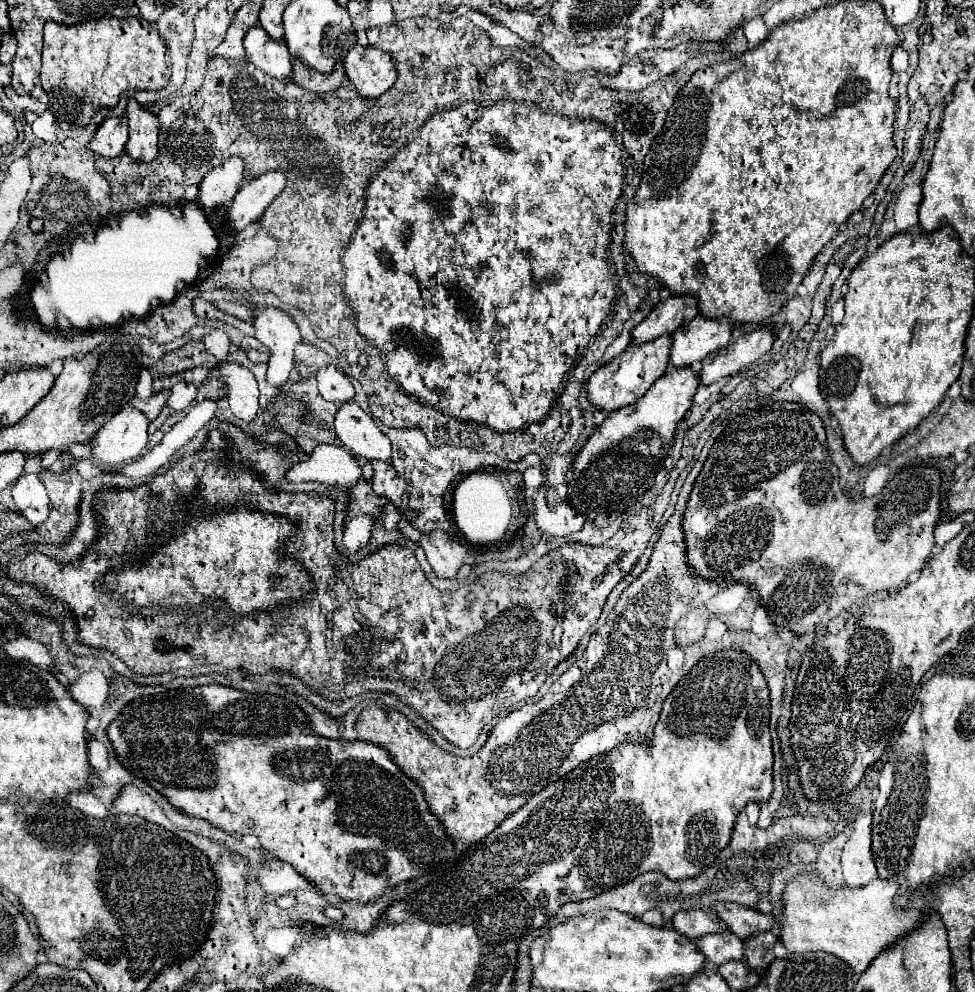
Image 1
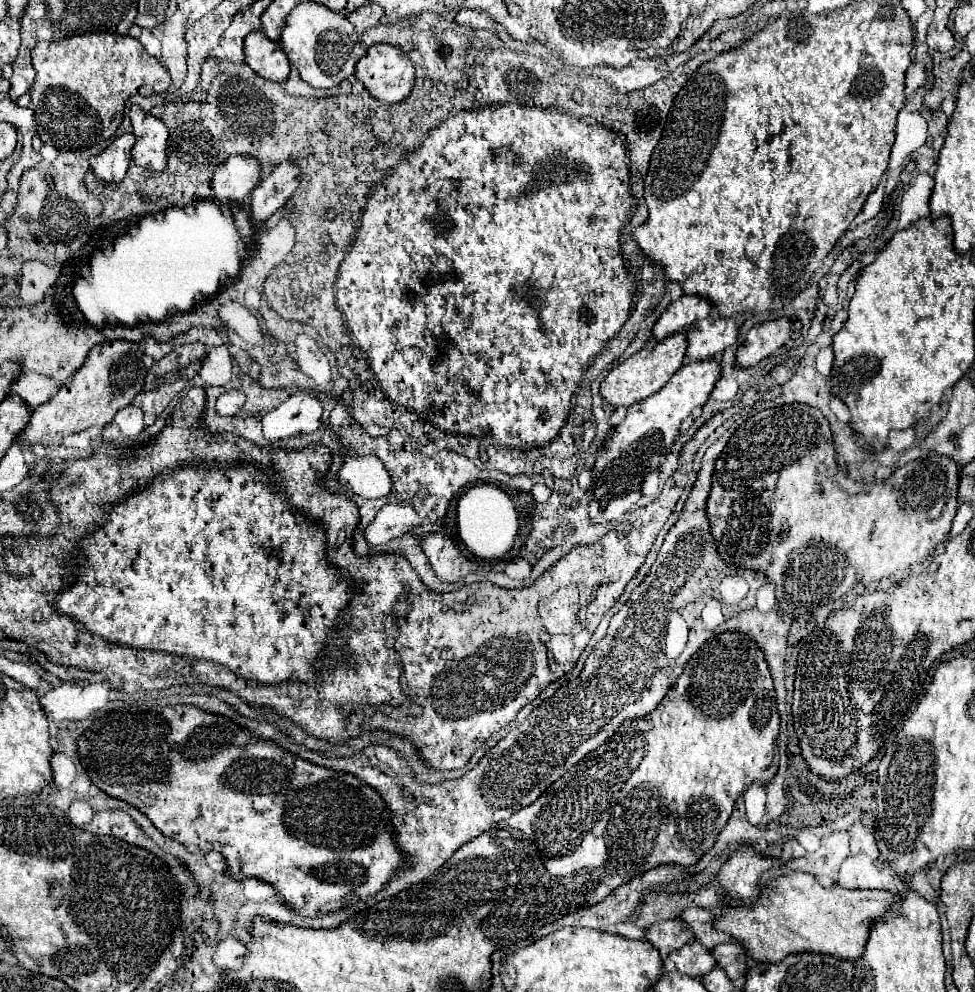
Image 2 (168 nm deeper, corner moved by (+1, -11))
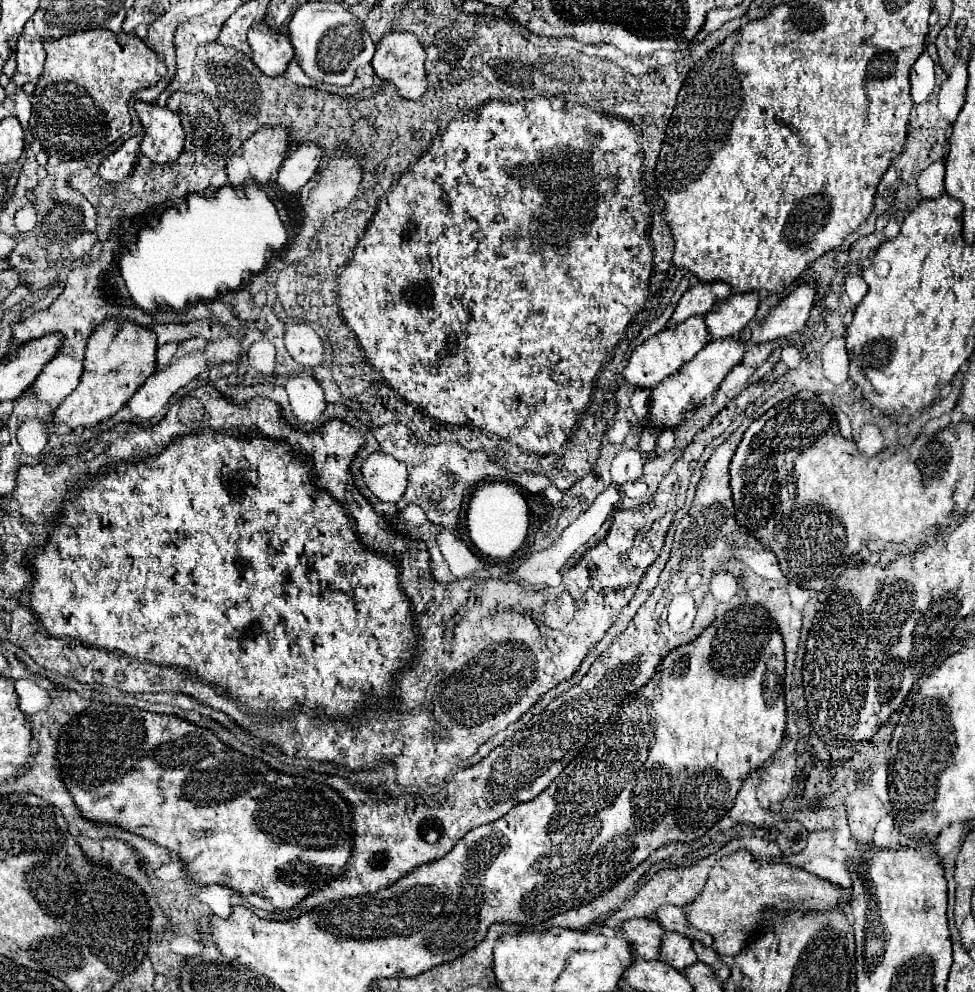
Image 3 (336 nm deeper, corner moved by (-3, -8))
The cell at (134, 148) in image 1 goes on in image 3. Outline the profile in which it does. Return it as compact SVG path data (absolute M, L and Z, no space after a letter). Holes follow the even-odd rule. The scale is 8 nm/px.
M136 102L134 108L144 126L142 154L152 162L170 162L170 156L178 156L178 146L184 146L180 116L164 106L148 102Z

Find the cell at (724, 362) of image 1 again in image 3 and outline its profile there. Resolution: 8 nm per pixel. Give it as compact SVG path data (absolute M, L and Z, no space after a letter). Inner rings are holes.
M810 276L804 284L794 288L786 294L770 312L768 316L754 326L752 338L754 342L768 342L794 332L794 328L802 328L808 320L808 314L814 304L818 280Z

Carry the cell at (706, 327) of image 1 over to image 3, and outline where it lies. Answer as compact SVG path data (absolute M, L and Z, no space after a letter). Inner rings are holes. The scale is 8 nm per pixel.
M732 292L726 300L714 304L714 308L706 314L706 326L710 338L728 338L738 336L740 330L754 318L758 310L760 296L756 292Z

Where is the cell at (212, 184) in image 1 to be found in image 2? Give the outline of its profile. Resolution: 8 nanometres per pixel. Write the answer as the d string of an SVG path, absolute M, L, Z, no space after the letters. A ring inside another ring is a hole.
M230 157L226 163L218 165L212 177L212 189L216 193L216 199L224 205L242 205L248 195L252 193L252 187L260 181L260 165L252 157Z

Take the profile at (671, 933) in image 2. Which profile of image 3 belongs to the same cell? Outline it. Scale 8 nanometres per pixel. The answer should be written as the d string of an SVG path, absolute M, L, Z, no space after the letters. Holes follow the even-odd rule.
M634 918L620 924L622 936L630 942L636 956L644 960L656 960L660 956L660 940L664 930L650 918Z

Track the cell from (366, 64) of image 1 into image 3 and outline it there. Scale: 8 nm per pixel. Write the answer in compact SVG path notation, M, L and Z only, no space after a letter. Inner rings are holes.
M388 32L384 34L384 38L380 40L380 44L376 46L376 54L374 54L374 60L372 60L372 66L374 66L374 72L386 80L386 82L392 82L400 96L404 98L410 98L410 100L416 100L420 98L426 88L428 88L428 82L426 82L426 70L424 70L424 60L426 60L426 52L424 48L420 46L418 38L412 34L412 32Z

